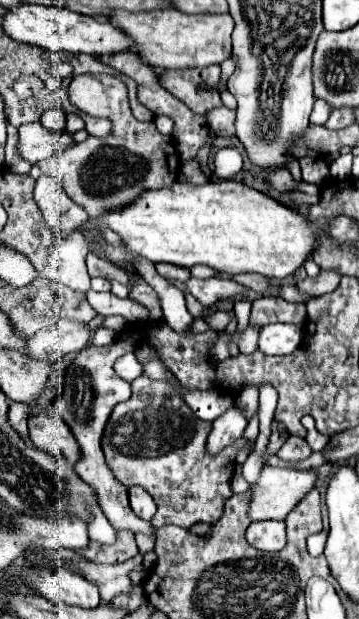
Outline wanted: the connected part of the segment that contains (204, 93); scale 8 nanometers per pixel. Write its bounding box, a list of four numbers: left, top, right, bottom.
[159,66,221,114]

